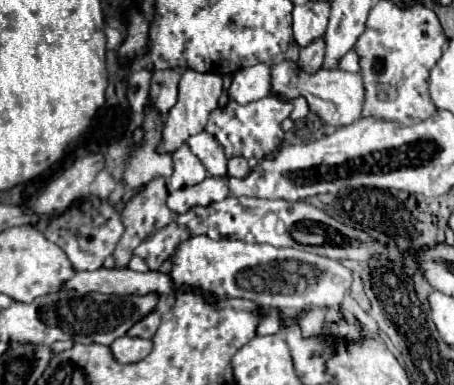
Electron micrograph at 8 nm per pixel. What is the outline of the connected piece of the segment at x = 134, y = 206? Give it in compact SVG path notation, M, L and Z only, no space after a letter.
M157 176L153 178L151 182L147 182L127 204L125 204L125 210L121 212L121 222L125 226L125 232L117 244L117 248L113 252L116 266L127 266L127 262L131 260L133 256L133 250L153 232L161 230L161 226L167 226L171 220L173 220L173 212L165 206L165 194L167 194L167 188L165 188L165 178L163 176Z

